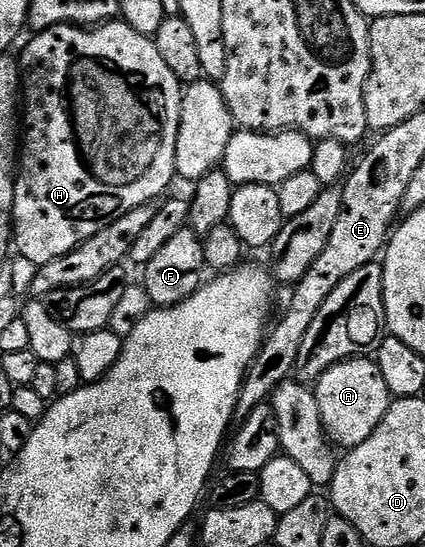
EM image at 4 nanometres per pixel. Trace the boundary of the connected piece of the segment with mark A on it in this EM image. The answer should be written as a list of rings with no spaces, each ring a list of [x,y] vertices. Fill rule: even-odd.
[[[370,357],[345,359],[328,368],[319,377],[313,388],[316,401],[320,405],[320,417],[326,430],[326,438],[331,444],[342,449],[358,447],[384,421],[384,413],[388,413],[392,396],[388,385],[384,385],[384,377],[380,377],[377,362]]]

